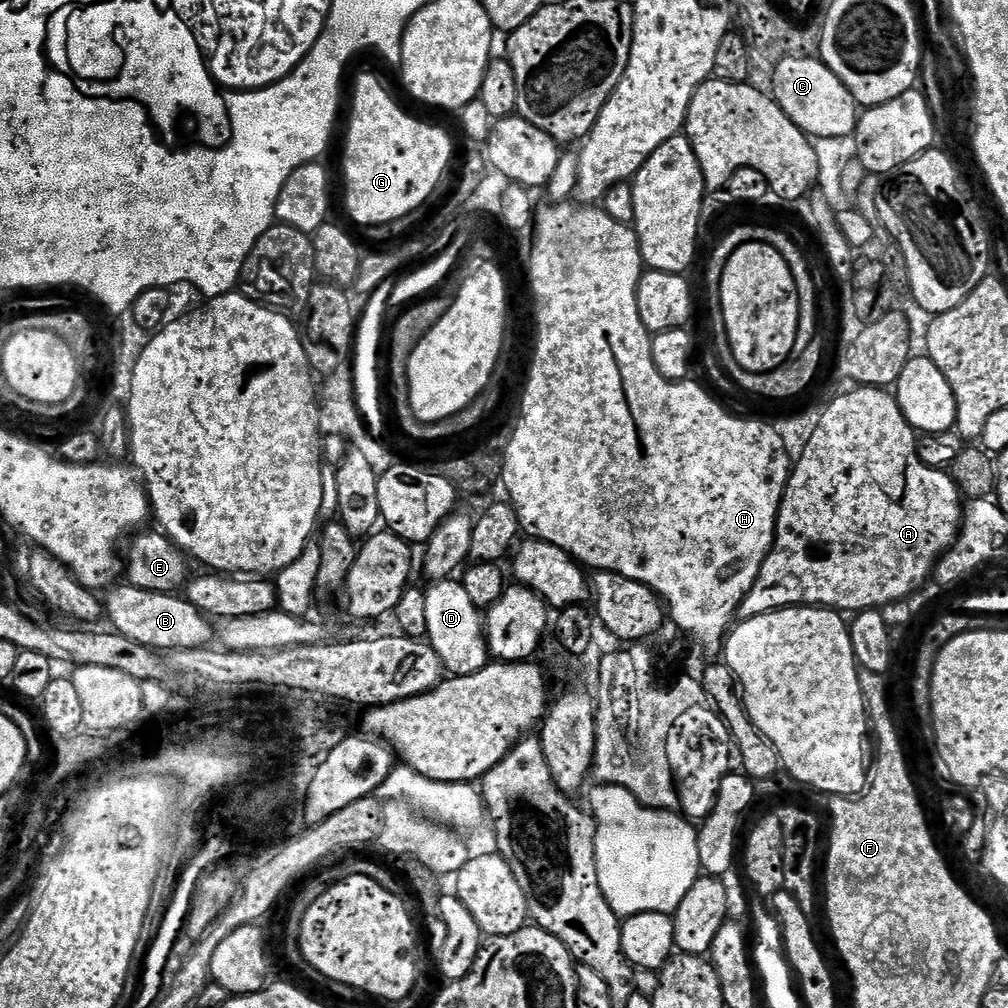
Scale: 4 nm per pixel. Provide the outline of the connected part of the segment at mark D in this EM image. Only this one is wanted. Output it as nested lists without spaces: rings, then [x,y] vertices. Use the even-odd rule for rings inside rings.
[[[454,578],[435,581],[425,593],[426,639],[443,662],[445,671],[452,676],[477,673],[490,660],[484,620],[480,609],[467,596],[464,584]]]

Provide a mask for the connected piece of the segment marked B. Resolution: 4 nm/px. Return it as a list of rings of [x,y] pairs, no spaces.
[[[129,582],[113,587],[108,594],[108,600],[106,596],[106,620],[112,623],[109,625],[115,631],[121,632],[123,636],[142,646],[153,650],[208,648],[211,640],[212,642],[214,640],[214,628],[208,625],[209,617],[200,612],[183,595],[142,590]]]

